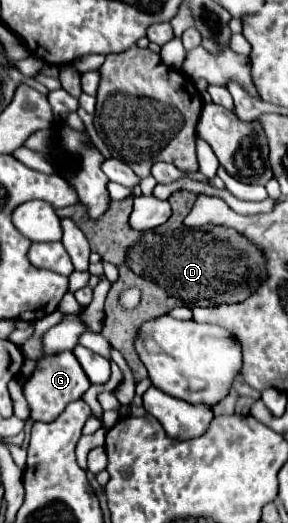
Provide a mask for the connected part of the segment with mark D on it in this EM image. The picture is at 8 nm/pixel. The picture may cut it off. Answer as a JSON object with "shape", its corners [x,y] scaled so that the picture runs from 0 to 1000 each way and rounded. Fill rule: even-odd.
{"shape":[[[632,361],[597,369],[597,377],[583,380],[597,392],[597,415],[528,442],[465,442],[444,430],[444,380],[389,384],[382,400],[347,419],[313,419],[285,392],[194,400],[208,415],[243,415],[285,438],[326,484],[340,484],[361,499],[389,499],[417,514],[417,530],[389,541],[389,553],[375,556],[368,568],[361,583],[368,610],[354,641],[396,667],[424,675],[444,702],[458,706],[472,732],[507,721],[507,702],[493,698],[493,690],[465,671],[465,641],[486,618],[576,602],[604,587],[667,591],[667,587],[833,579],[868,560],[882,560],[882,553],[910,541],[924,526],[910,484],[826,442],[764,430],[646,438],[632,423],[674,396],[681,377],[688,373],[660,365],[639,365],[632,373]],[[458,545],[493,556],[493,579],[458,595],[431,595],[403,579],[403,568],[438,549]]]}

